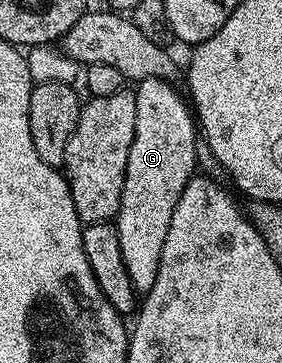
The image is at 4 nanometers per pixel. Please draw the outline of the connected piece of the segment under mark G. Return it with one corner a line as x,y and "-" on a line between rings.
146,79
134,89
134,143
130,143
130,159
126,159
126,179
114,228
122,261
126,263
126,275
130,275
130,283
140,295
148,293
154,287
154,279
158,279
170,219
174,219
186,183
198,169
198,122
185,94
180,94
176,87
170,81

